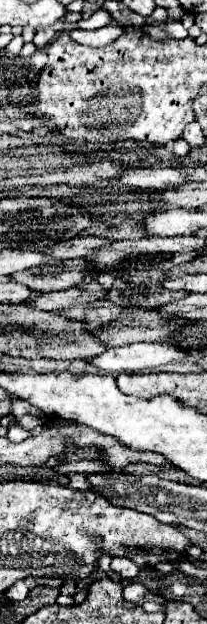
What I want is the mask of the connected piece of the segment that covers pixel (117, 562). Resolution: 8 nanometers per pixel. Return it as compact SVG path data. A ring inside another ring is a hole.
M112 557L110 569L118 573L122 579L134 579L140 573L140 567L128 557Z

